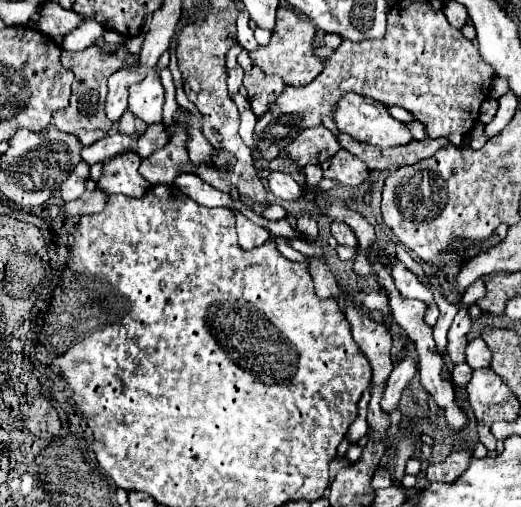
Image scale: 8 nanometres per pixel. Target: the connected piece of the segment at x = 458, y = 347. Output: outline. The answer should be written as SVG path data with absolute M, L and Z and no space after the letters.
M460 306L458 314L448 330L448 358L452 364L462 364L464 362L464 350L466 350L466 336L470 332L470 314L468 314L468 306Z

